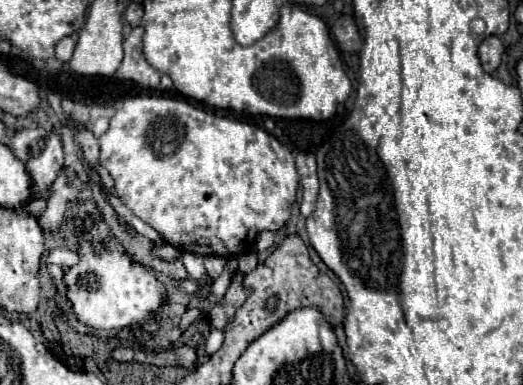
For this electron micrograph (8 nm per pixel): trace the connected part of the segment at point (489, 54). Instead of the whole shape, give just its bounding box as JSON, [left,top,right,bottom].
[479,35,505,73]

